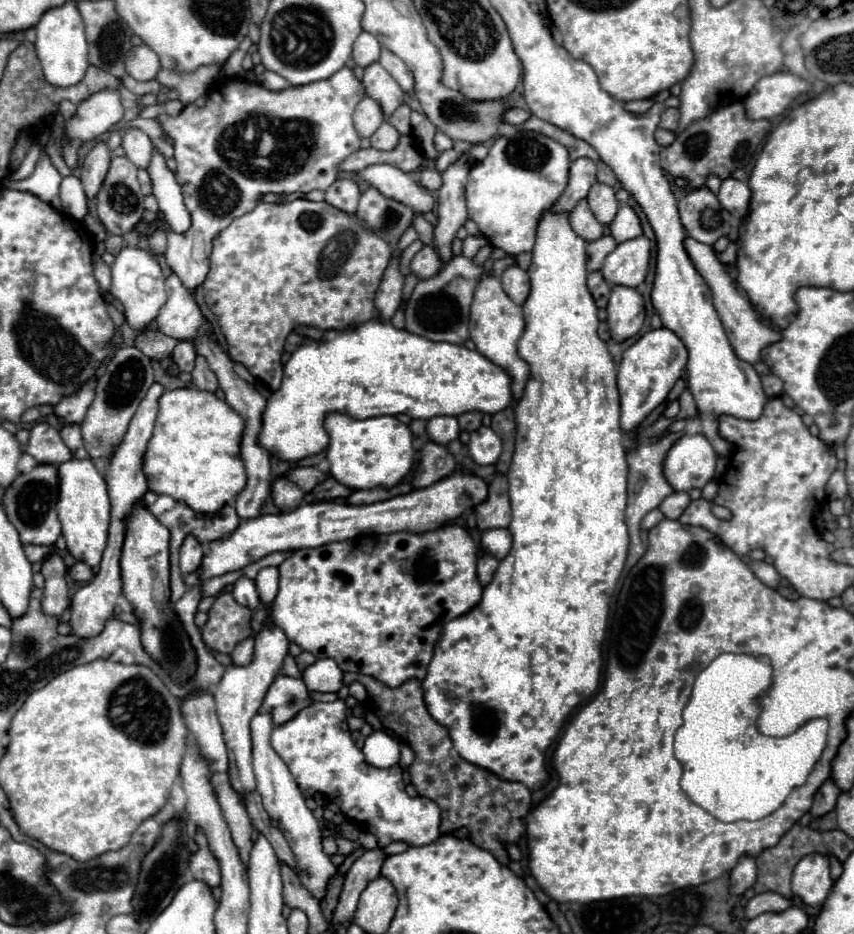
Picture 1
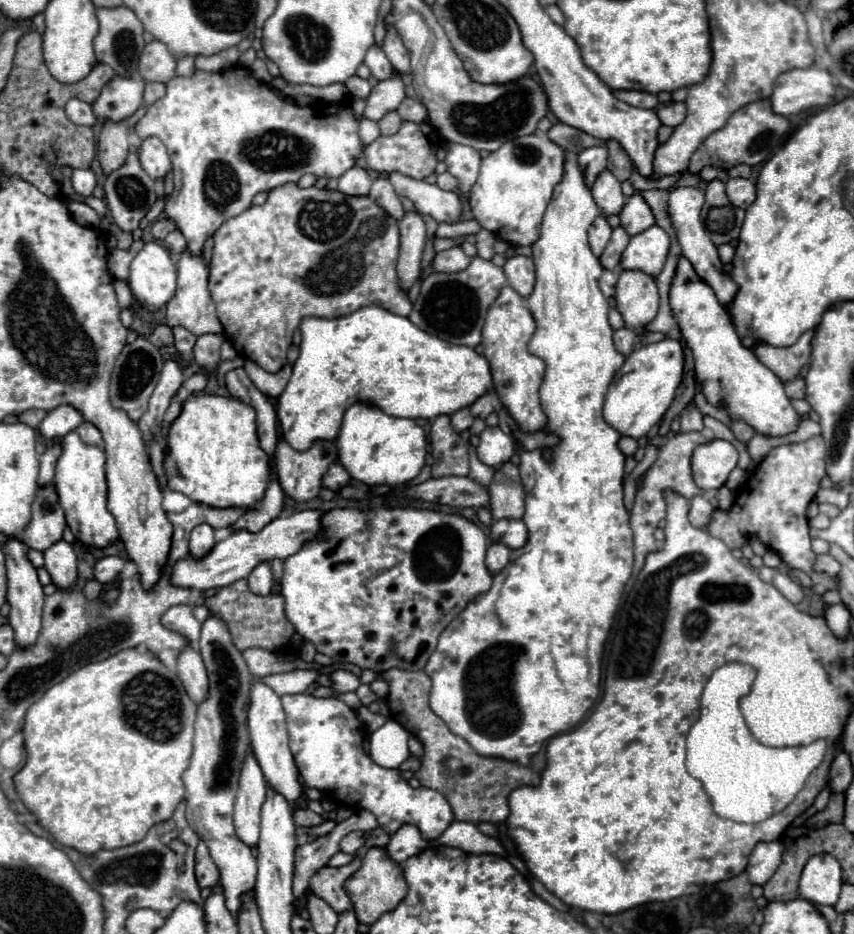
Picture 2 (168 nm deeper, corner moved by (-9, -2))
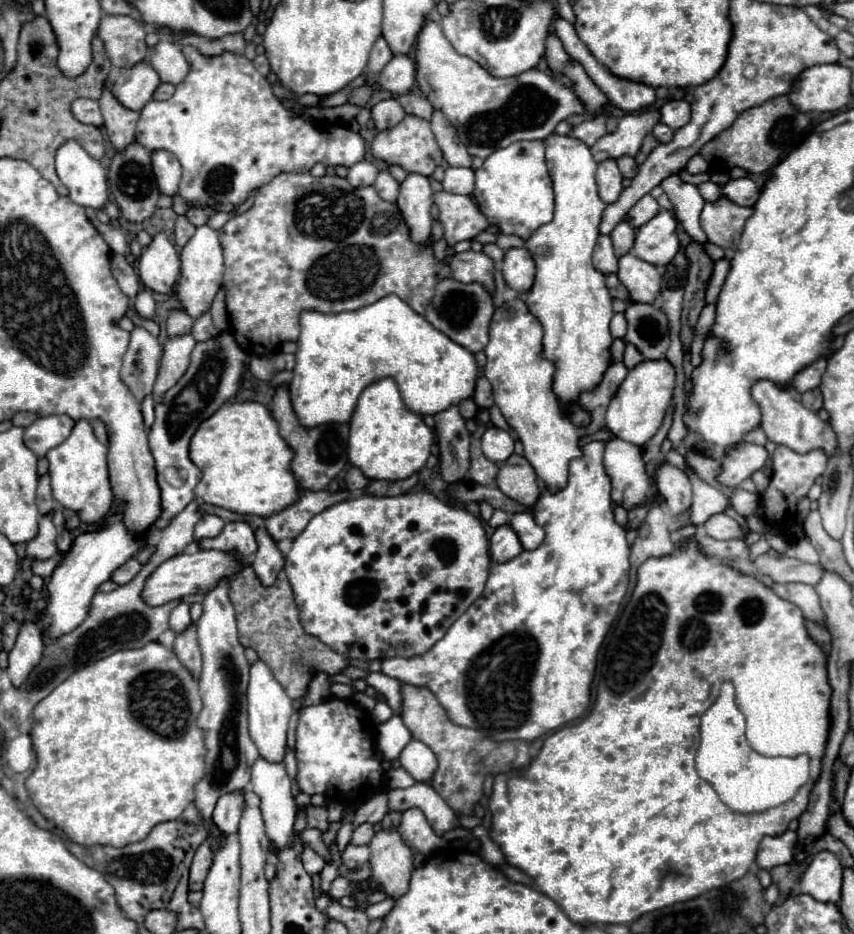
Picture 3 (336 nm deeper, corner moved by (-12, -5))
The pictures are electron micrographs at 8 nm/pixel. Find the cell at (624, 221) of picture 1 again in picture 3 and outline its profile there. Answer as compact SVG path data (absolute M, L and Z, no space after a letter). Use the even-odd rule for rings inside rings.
M645 194L631 210L629 210L629 224L639 228L643 226L647 220L651 220L651 216L655 216L655 212L659 212L659 204L655 202L655 198L651 194Z

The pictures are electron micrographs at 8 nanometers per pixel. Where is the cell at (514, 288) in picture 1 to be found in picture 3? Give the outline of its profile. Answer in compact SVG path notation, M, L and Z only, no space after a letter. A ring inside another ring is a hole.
M509 248L503 258L503 278L517 292L527 292L535 280L535 262L527 248Z

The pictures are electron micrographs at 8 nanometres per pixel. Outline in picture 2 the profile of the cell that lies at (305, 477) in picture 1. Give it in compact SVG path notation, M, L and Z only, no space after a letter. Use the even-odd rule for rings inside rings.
M334 463L328 467L328 473L324 473L324 481L322 481L322 487L326 489L332 489L332 491L340 491L346 483L350 481L350 475L346 473L346 469L340 465L340 463Z

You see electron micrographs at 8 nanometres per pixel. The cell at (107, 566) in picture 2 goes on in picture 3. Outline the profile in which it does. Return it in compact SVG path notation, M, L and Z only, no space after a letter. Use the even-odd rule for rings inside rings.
M131 558L131 560L127 560L115 574L113 574L113 582L117 582L117 584L127 584L129 580L133 580L137 574L139 574L139 570L141 570L143 566L135 560L135 558Z

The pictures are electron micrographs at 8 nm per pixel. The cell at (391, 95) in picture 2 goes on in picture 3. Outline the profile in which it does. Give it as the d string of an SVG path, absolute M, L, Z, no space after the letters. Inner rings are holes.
M395 54L391 62L381 70L379 84L383 90L405 94L415 84L415 60L409 54Z

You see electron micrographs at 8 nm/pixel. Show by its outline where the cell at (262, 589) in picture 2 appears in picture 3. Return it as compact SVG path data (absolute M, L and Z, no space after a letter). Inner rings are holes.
M261 526L255 530L255 540L257 540L257 552L255 552L255 558L253 558L253 568L259 576L259 580L269 586L275 582L279 570L283 568L285 564L285 558L281 554L281 550L277 548L277 542L271 538L271 534Z

